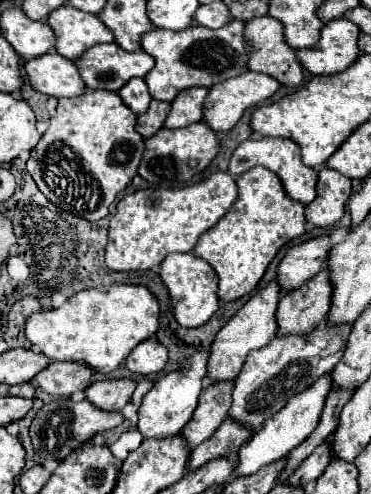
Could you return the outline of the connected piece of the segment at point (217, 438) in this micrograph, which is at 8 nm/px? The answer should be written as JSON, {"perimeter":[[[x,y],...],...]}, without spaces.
{"perimeter":[[[225,419],[207,441],[203,441],[201,445],[197,445],[193,449],[193,453],[189,457],[189,469],[193,471],[217,457],[237,455],[239,447],[251,437],[251,433],[253,431],[247,431],[247,427],[243,427],[243,423],[231,423],[231,419]]]}

